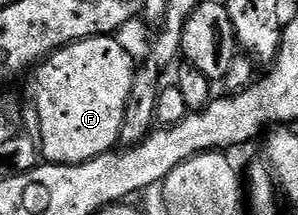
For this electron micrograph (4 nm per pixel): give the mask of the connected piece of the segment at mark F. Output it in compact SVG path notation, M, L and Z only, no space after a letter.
M92 36L88 40L79 40L73 44L68 44L64 48L58 49L52 53L43 62L35 65L31 69L28 80L28 96L32 99L32 108L36 111L36 124L40 127L40 136L38 132L38 152L41 157L49 164L81 164L87 160L93 160L95 156L101 156L104 152L113 151L120 140L120 131L122 130L122 118L126 110L126 102L130 98L130 86L136 77L137 65L132 64L132 56L116 41L112 36Z

